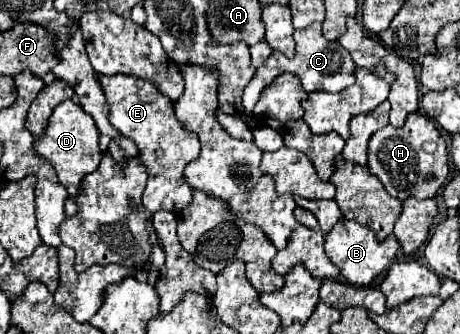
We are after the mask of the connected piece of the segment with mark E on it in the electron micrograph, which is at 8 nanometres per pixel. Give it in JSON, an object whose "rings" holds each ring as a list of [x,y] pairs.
{"rings":[[[100,74],[100,84],[108,100],[110,124],[138,146],[136,158],[146,166],[148,182],[142,194],[144,208],[152,214],[158,210],[180,212],[192,202],[192,188],[184,180],[184,168],[200,156],[198,136],[184,130],[184,126],[174,116],[172,102],[156,88],[154,82],[128,74]]]}

